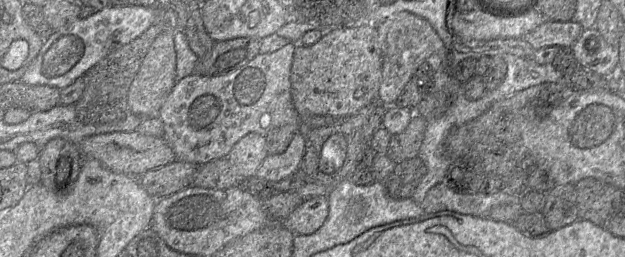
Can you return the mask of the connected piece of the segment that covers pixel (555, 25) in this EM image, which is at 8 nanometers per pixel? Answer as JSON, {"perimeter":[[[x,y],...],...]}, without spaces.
{"perimeter":[[[546,20],[539,27],[524,36],[536,50],[549,46],[571,48],[583,33],[584,28],[575,21],[560,22]]]}

